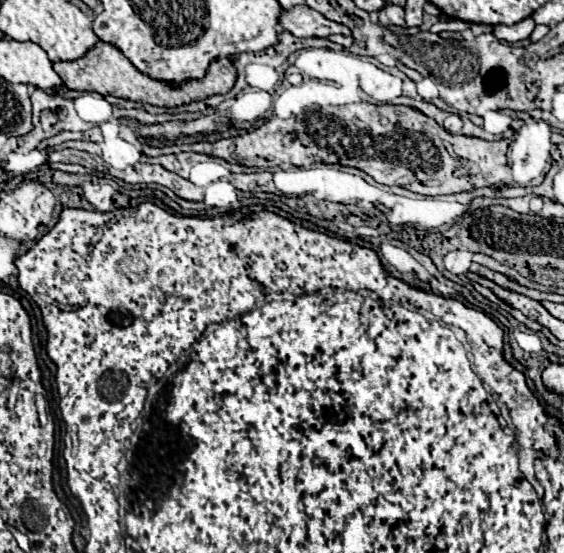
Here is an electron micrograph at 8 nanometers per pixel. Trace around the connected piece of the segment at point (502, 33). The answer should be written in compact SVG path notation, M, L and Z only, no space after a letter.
M526 18L526 20L518 22L518 24L512 24L512 26L496 24L496 26L492 26L492 30L494 30L496 38L500 38L500 40L506 40L506 42L518 42L518 40L528 38L528 36L532 34L534 26L536 26L534 20L532 20L532 18Z

